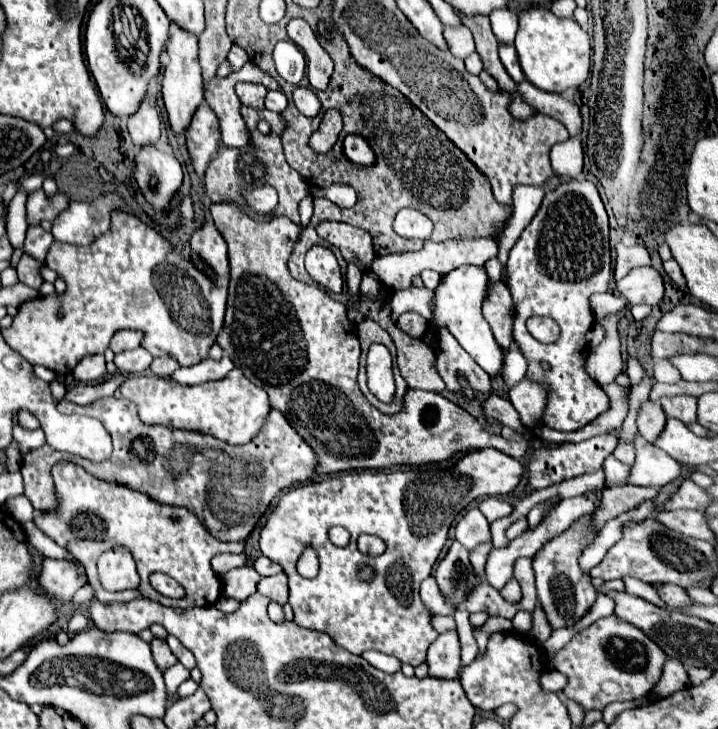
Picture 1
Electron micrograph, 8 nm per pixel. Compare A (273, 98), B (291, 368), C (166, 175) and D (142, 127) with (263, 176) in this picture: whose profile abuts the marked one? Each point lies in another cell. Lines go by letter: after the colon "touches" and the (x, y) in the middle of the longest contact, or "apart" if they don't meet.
A: touches (268, 108)
B: touches (298, 213)
C: apart
D: apart

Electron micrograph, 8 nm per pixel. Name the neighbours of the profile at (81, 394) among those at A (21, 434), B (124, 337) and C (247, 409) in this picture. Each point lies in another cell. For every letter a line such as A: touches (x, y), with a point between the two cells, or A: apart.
A: apart
B: apart
C: touches (124, 381)

